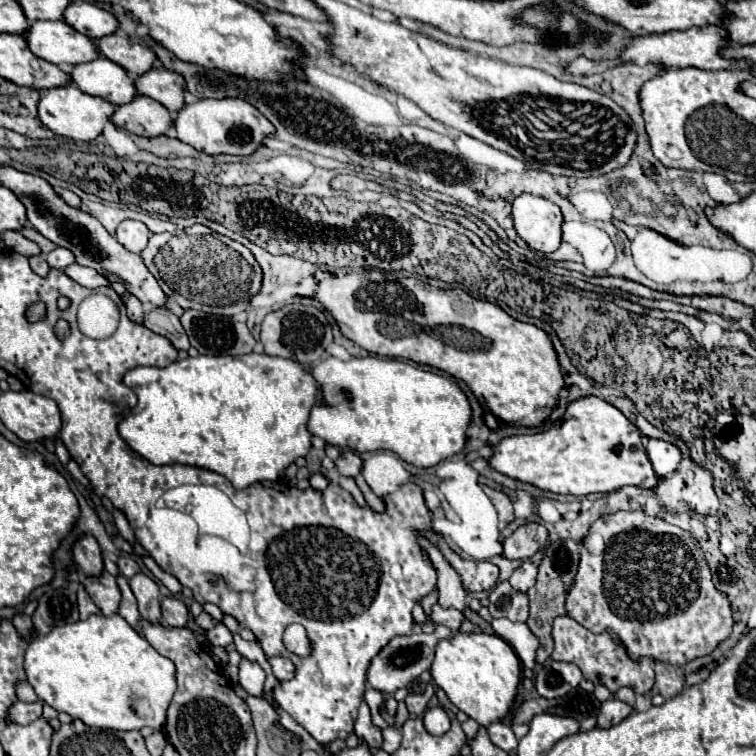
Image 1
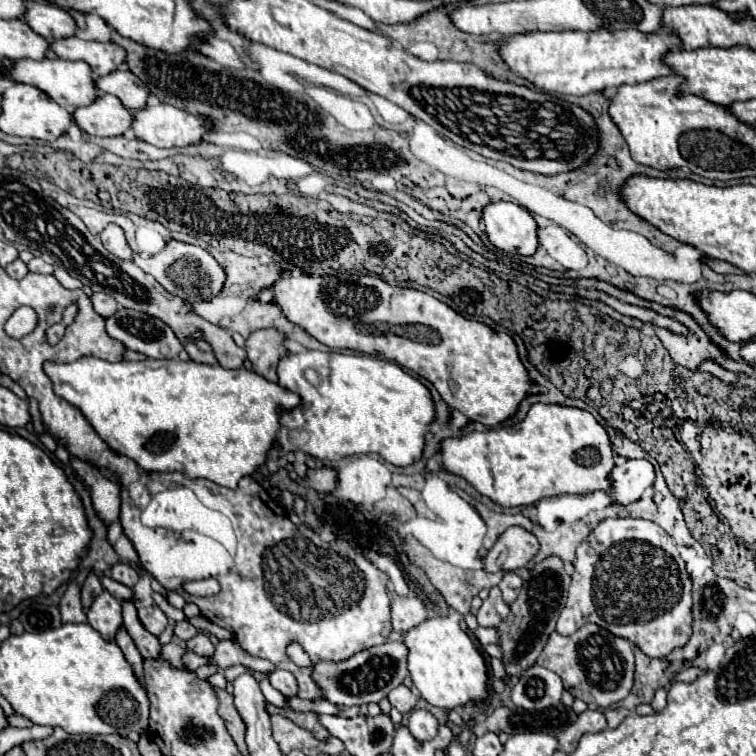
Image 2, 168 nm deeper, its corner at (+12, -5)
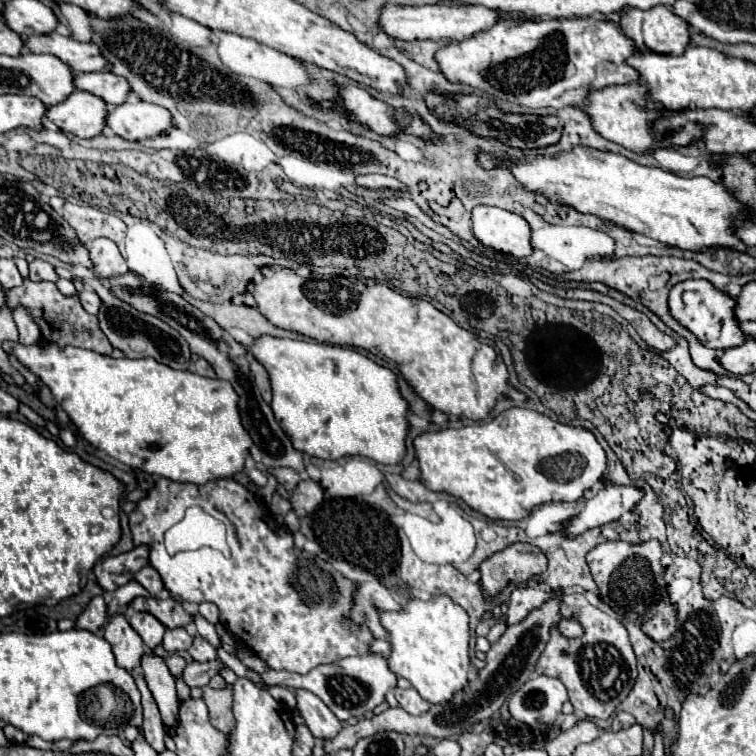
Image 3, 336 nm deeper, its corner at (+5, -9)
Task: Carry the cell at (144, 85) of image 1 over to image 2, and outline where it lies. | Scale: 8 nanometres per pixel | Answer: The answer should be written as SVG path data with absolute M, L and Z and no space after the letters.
M118 68L112 74L98 78L96 86L102 92L120 98L130 110L144 110L150 96L148 86L144 86L144 82L140 82L140 78L136 78L128 68Z

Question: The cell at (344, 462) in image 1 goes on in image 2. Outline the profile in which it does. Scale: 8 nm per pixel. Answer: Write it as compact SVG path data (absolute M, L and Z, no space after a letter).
M320 466L320 468L308 470L306 482L316 492L326 492L328 494L328 492L332 492L336 488L336 474L332 474L330 466Z

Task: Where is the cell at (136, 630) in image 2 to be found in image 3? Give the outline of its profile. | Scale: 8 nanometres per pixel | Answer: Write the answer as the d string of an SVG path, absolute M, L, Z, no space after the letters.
M145 654L141 660L141 668L147 680L147 686L155 698L155 704L161 712L163 726L173 728L179 720L179 700L175 694L175 680L169 674L163 658L157 658L153 654Z

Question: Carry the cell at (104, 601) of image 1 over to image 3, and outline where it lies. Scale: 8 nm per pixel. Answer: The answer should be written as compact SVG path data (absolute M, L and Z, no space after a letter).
M123 614L113 616L105 626L105 640L111 644L117 666L131 672L141 664L141 656L145 654L145 644L139 634L129 626Z

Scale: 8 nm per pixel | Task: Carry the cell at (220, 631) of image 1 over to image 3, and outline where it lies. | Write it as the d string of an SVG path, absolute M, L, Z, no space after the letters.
M195 636L191 648L187 650L195 662L211 662L211 660L217 660L217 650L201 636Z

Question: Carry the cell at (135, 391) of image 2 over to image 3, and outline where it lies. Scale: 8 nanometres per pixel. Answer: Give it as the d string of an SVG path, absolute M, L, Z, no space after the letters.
M3 342L7 356L15 356L29 372L33 372L43 386L47 386L57 400L59 408L67 412L79 434L95 448L107 452L117 462L157 474L175 482L207 484L219 478L231 478L243 470L249 454L251 438L245 432L239 410L237 394L225 380L211 380L189 370L173 370L153 358L129 360L95 354L93 350L75 346L55 346L55 342L41 342L23 346L21 342Z

